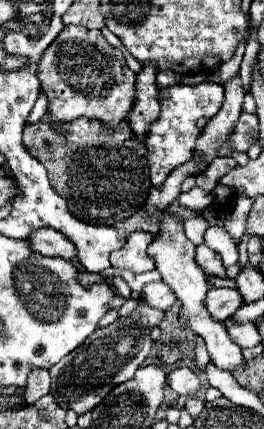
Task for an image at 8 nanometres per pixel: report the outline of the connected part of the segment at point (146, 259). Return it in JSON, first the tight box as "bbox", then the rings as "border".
{"bbox":[111,230,155,274],"border":[[[145,230],[131,232],[131,236],[125,242],[125,246],[111,254],[111,266],[125,268],[125,270],[131,270],[135,274],[153,270],[155,262],[147,254],[147,246],[151,242],[153,242],[153,234],[149,234]]]}

